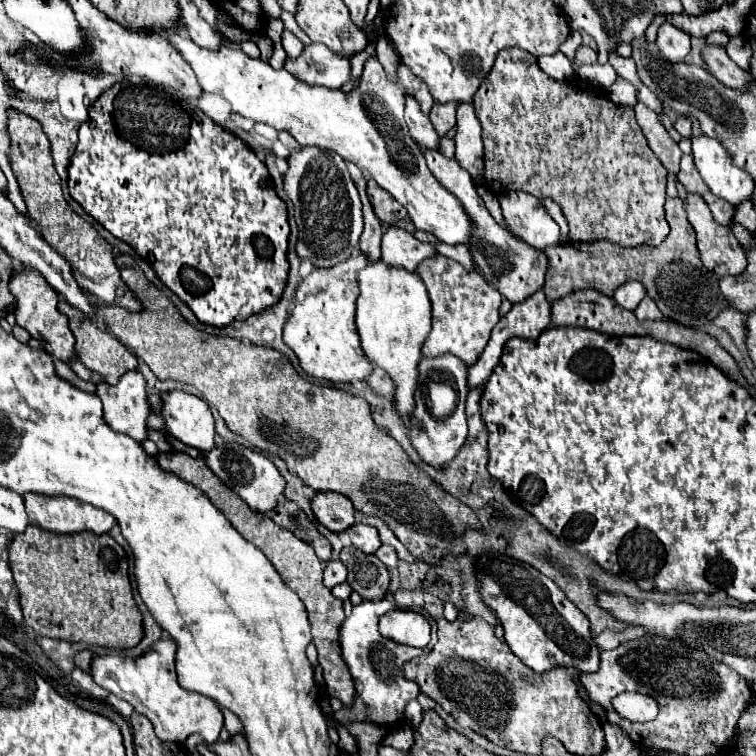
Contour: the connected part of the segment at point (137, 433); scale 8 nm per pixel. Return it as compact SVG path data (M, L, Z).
M138 370L126 372L116 386L96 384L96 396L102 400L104 420L114 432L128 434L136 442L146 438L150 404L146 400L146 382Z

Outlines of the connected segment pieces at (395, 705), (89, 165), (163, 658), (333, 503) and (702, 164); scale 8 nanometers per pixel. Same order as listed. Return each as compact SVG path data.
M364 600L360 606L354 606L352 614L344 618L340 626L340 648L342 648L342 658L350 668L356 686L356 696L366 704L368 720L374 724L392 726L402 720L406 702L416 698L420 692L418 684L404 676L404 664L414 656L422 654L422 650L392 642L390 638L384 638L378 632L378 620L386 610L388 604L384 600L380 602Z
M120 82L112 86L110 90L106 90L104 94L100 94L100 98L90 106L88 114L90 114L88 122L82 124L78 130L80 140L76 144L74 156L68 166L68 186L70 186L72 198L94 220L98 220L112 236L130 244L138 252L138 256L142 256L152 266L152 270L162 280L162 284L166 284L196 314L200 322L210 324L210 326L228 326L232 320L246 320L248 316L262 312L262 308L274 306L280 300L282 290L286 286L286 278L288 278L286 250L288 250L290 226L288 226L286 204L274 192L274 184L268 174L268 168L256 156L256 152L244 140L240 140L234 132L210 120L192 102L176 100L168 96L162 88Z
M158 640L140 658L94 656L90 664L90 674L100 688L126 700L136 712L144 714L152 722L156 736L162 742L184 742L190 734L200 734L206 744L214 744L222 730L222 712L214 700L178 686L174 654L174 640Z
M316 492L310 500L316 520L332 532L342 532L354 524L352 502L336 492Z
M706 134L692 136L690 140L694 164L708 188L718 198L724 198L734 206L738 206L746 198L752 198L754 180L750 180L750 174L742 172L732 162L732 156L718 140L712 140Z

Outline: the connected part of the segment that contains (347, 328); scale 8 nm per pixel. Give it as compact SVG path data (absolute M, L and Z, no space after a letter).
M362 254L334 268L312 270L296 288L294 310L284 324L284 344L298 356L300 368L322 380L330 382L352 382L364 380L372 372L372 364L364 356L354 324L356 298L358 298L358 270L366 266Z

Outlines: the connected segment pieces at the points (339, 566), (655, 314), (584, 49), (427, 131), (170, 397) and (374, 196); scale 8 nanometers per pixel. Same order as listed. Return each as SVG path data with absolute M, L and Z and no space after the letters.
M330 560L324 564L324 584L326 588L334 588L336 584L346 582L348 570L340 560Z
M650 296L642 298L642 302L640 302L638 308L634 310L634 316L636 316L638 320L670 320L668 316L664 316L664 314L660 312L660 308L656 306L656 302L654 302Z
M580 46L574 60L576 60L576 64L598 64L596 50L592 50L590 46Z
M406 92L406 124L408 124L410 136L418 144L422 144L424 148L438 148L440 140L430 118L420 110L420 104L408 92Z
M180 390L164 394L162 416L168 432L186 446L202 452L208 452L216 446L214 416L202 398Z
M368 180L368 198L372 202L372 208L374 208L374 214L376 218L386 226L390 228L396 220L402 220L406 218L406 208L402 208L402 204L398 204L398 200L394 200L394 196L390 196L384 188L380 188L374 180Z

